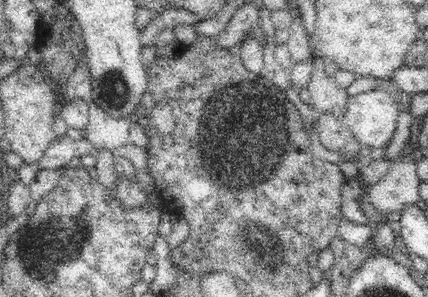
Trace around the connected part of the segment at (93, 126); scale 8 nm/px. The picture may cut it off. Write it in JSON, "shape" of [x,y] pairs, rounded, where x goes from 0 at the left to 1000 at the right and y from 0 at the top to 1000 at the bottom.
{"shape":[[[217,337],[206,343],[208,407],[196,441],[227,508],[238,502],[264,505],[287,488],[299,488],[301,475],[301,407],[280,404],[252,387]]]}

